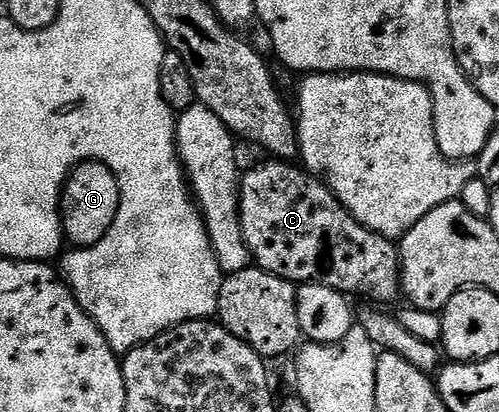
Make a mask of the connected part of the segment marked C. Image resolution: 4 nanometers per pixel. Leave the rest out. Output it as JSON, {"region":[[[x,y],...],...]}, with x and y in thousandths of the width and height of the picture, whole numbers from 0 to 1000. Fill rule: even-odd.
{"region":[[[533,388],[483,425],[477,447],[481,563],[497,592],[507,643],[545,670],[561,670],[591,689],[639,684],[683,714],[727,714],[749,738],[790,733],[806,714],[806,636],[798,626],[792,580],[772,578],[721,544],[681,495],[651,442],[619,413],[573,388]]]}

